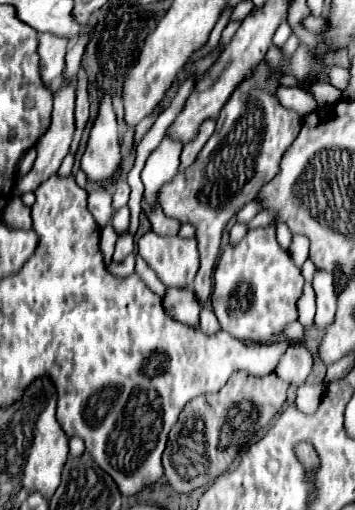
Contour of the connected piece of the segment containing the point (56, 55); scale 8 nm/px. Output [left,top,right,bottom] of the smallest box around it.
[39,35,67,85]

